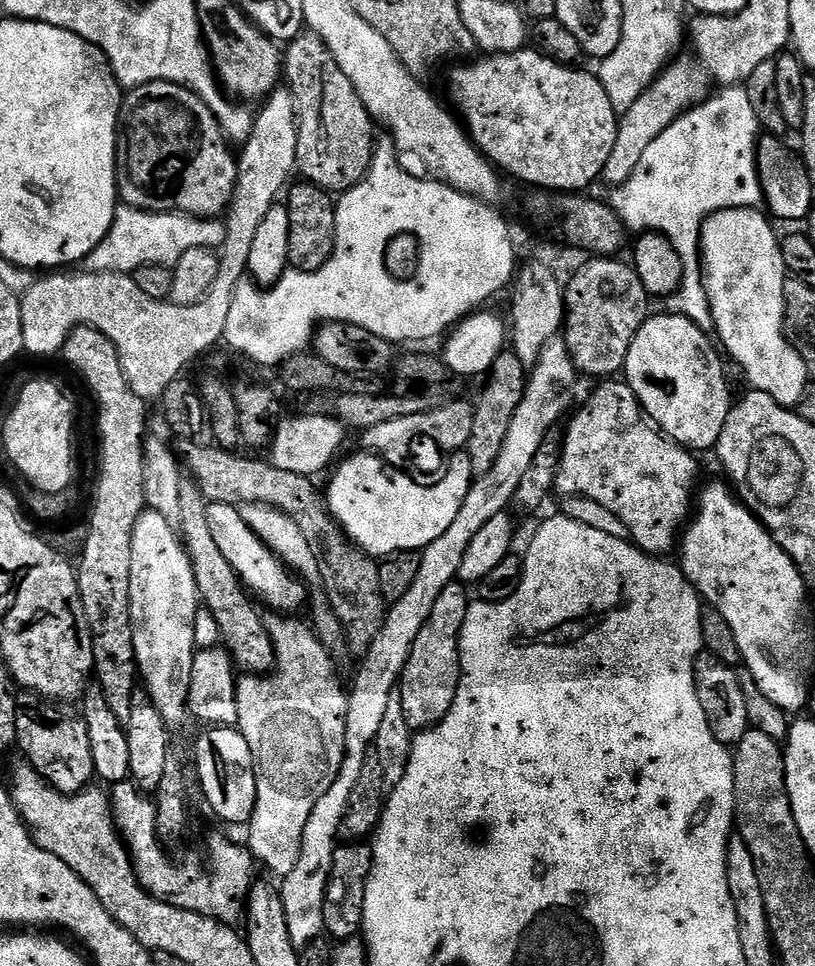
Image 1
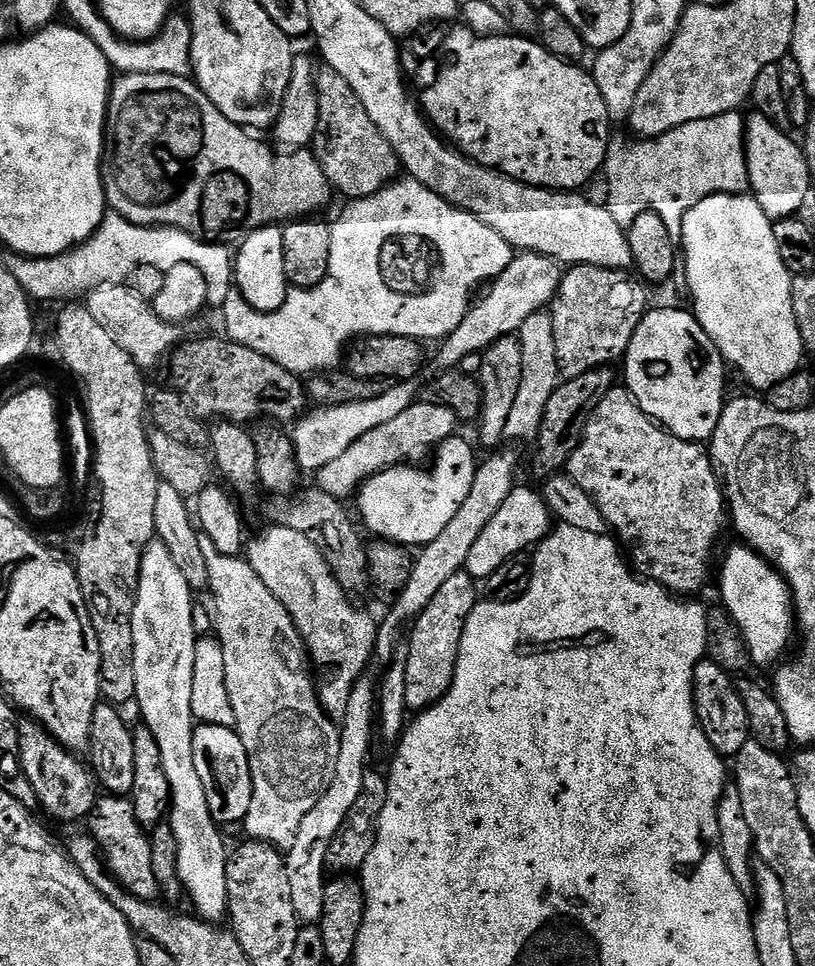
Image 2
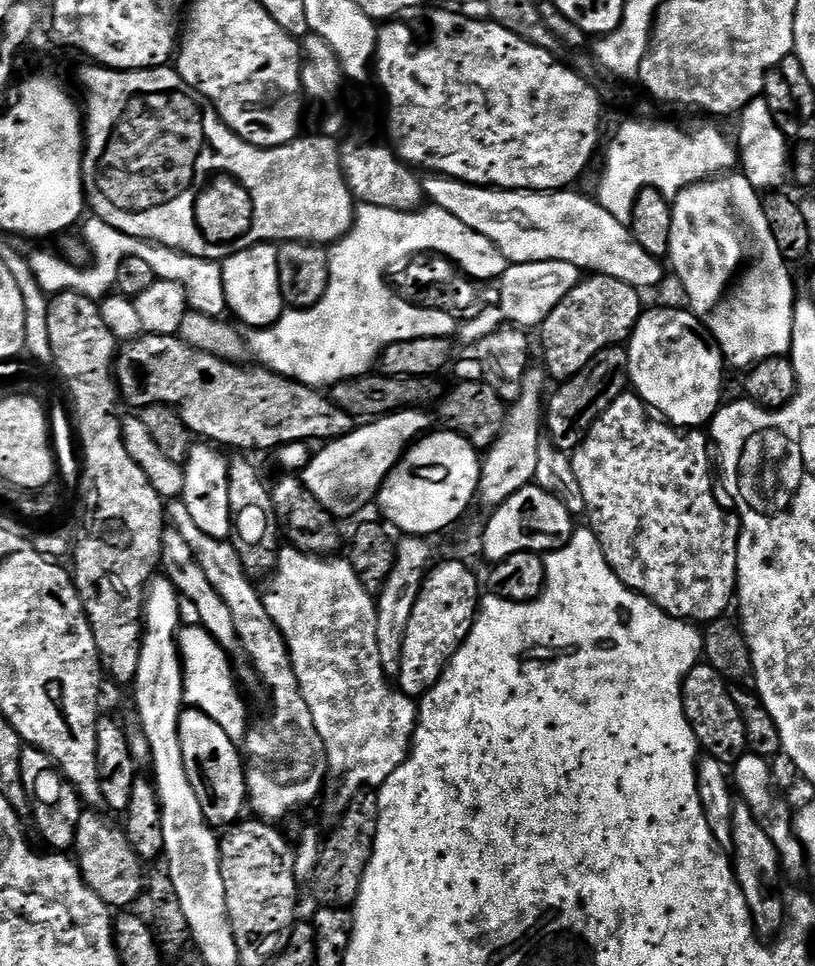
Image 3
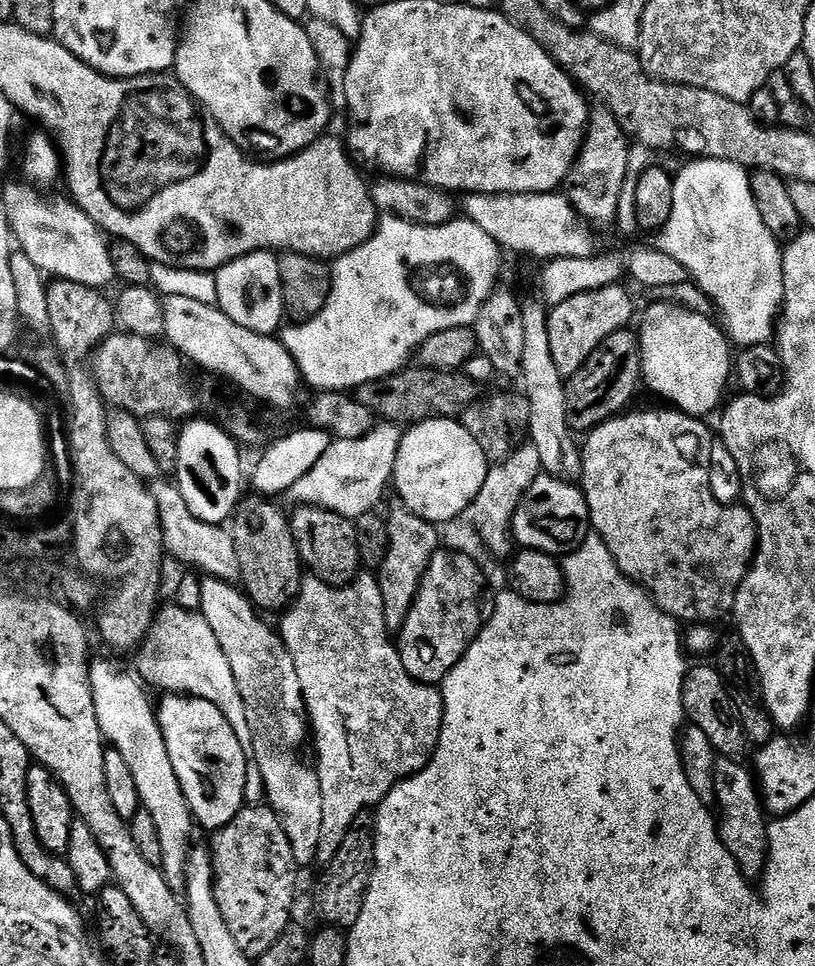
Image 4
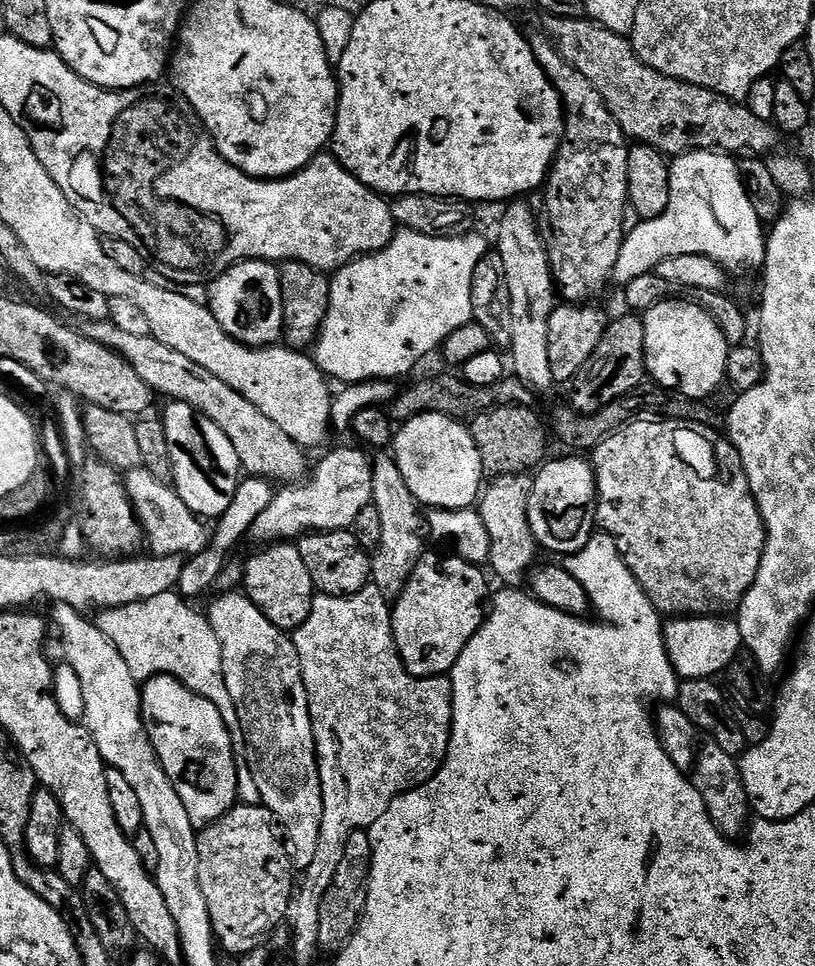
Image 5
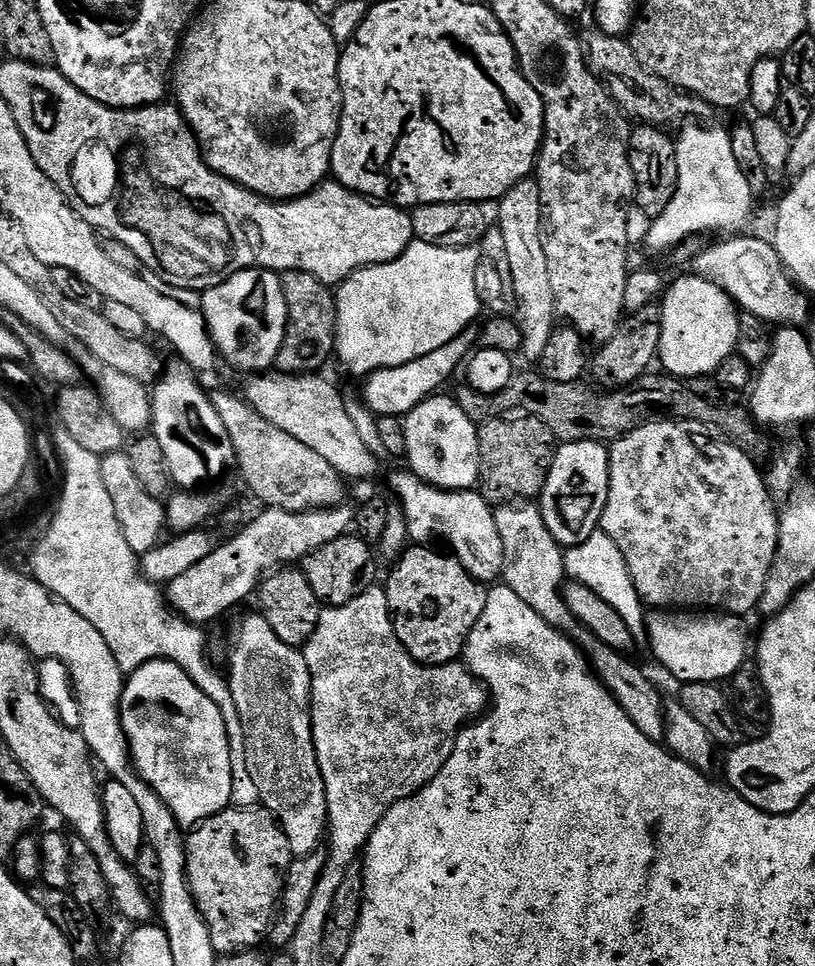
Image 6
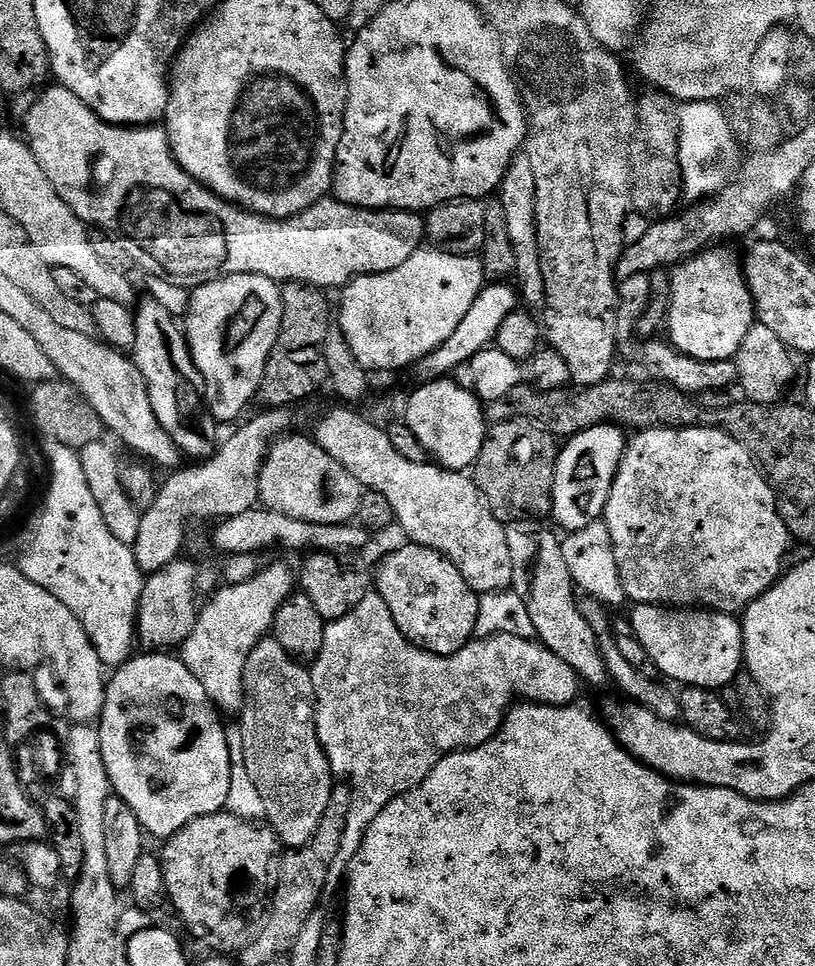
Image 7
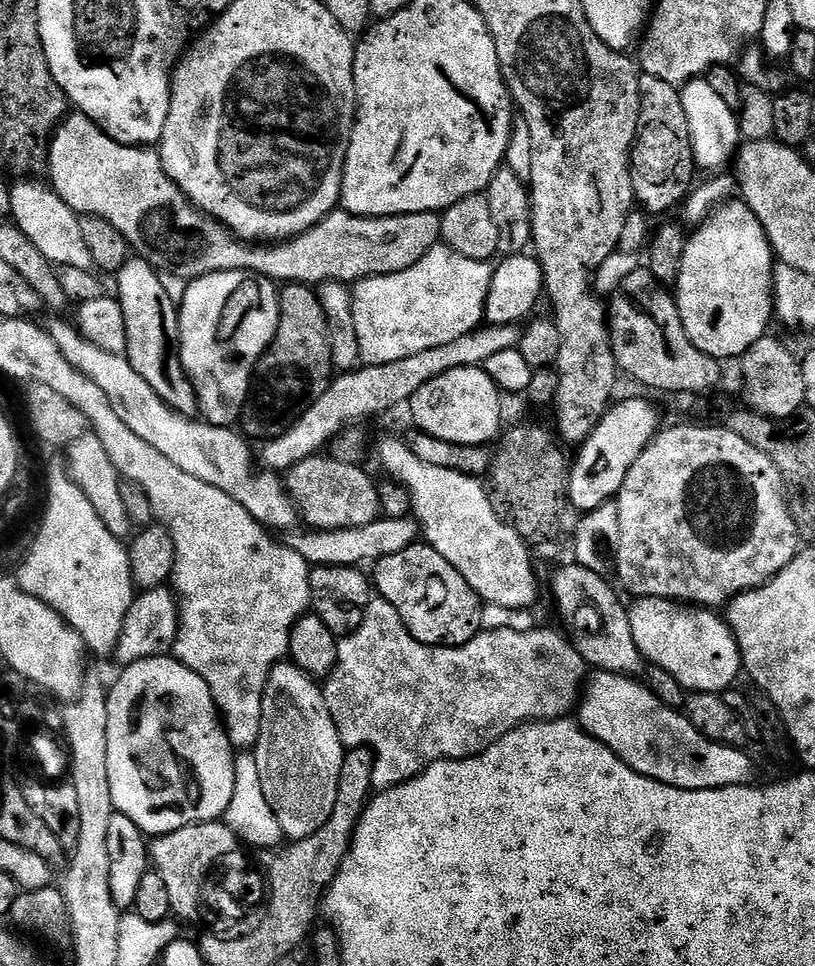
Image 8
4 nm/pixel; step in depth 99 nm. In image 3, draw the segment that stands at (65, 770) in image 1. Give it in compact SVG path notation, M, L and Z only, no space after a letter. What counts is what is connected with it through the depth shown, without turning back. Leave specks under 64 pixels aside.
M21 747L20 765L22 766L22 782L26 786L30 805L30 820L36 823L37 834L52 847L49 849L53 853L67 853L76 843L78 818L82 818L82 814L86 811L85 805L74 790L74 786L42 750Z

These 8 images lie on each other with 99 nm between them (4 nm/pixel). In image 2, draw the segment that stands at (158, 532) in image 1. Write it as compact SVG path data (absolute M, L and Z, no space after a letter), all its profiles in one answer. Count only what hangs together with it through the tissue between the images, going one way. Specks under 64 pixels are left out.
M156 538L145 547L140 557L140 571L134 580L132 602L132 681L134 682L134 704L140 707L140 716L148 727L150 740L157 744L160 752L161 770L167 784L167 795L172 800L172 813L166 820L172 823L172 840L176 843L176 876L192 899L195 915L205 922L220 922L228 911L228 877L226 855L220 849L220 832L208 810L206 794L194 770L192 757L192 733L194 719L191 714L192 685L196 683L196 645L198 635L193 626L192 592L183 572L177 567L163 542Z

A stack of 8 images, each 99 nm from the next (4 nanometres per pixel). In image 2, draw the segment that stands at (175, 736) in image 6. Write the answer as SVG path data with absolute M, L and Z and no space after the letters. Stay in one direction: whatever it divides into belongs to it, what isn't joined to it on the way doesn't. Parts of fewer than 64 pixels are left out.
M203 724L192 733L192 757L194 770L198 770L198 778L204 787L208 810L217 825L232 824L243 821L244 815L252 801L252 779L248 773L248 762L242 758L241 749L238 747L238 737L231 727L223 724Z

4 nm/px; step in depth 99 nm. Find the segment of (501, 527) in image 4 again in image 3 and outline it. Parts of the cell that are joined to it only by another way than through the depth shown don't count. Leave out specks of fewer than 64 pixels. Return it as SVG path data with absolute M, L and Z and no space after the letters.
M530 366L526 370L518 398L511 401L507 409L504 429L483 453L478 500L479 503L485 504L485 509L498 507L502 502L506 502L506 498L518 494L518 490L529 487L535 481L538 470L538 446L542 439L542 421L546 416L548 384L550 385L550 377L543 367Z

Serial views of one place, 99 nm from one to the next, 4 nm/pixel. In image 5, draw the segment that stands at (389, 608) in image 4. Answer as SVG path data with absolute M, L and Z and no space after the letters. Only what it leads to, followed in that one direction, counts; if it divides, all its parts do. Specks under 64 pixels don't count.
M388 454L377 455L372 460L372 504L378 510L378 519L382 522L382 542L371 553L371 583L382 590L390 602L394 602L406 590L410 574L419 566L425 555L424 536L426 540L426 520L422 515L422 505L410 494L402 470L398 470L395 459Z

